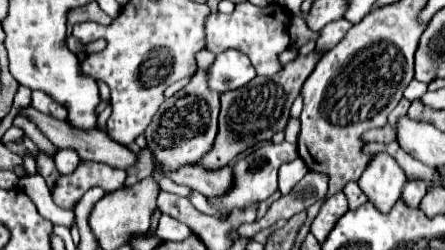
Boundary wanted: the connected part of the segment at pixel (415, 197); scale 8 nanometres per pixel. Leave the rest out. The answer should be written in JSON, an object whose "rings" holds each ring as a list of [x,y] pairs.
{"rings":[[[408,181],[406,187],[404,187],[404,193],[402,193],[402,199],[404,199],[408,205],[416,207],[416,205],[420,205],[422,197],[426,195],[426,187],[428,187],[428,185],[426,185],[424,181]]]}

